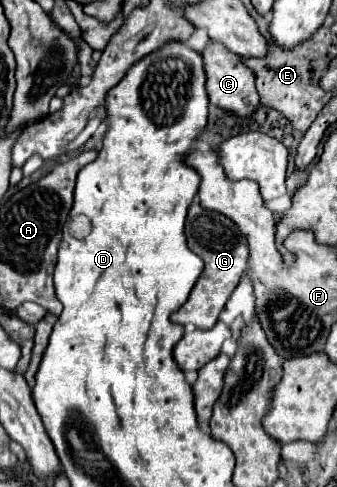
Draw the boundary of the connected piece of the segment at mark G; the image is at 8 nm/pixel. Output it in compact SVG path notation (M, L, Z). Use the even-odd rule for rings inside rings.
M194 200L188 210L186 238L188 238L188 248L204 260L204 272L200 274L196 286L192 288L186 304L178 312L174 312L172 320L182 326L192 324L194 328L210 330L218 322L218 314L226 306L226 300L230 298L230 294L234 292L242 274L248 268L248 256L250 256L248 242L242 236L240 228L230 218L226 218L220 212L204 210L198 204L198 200Z

